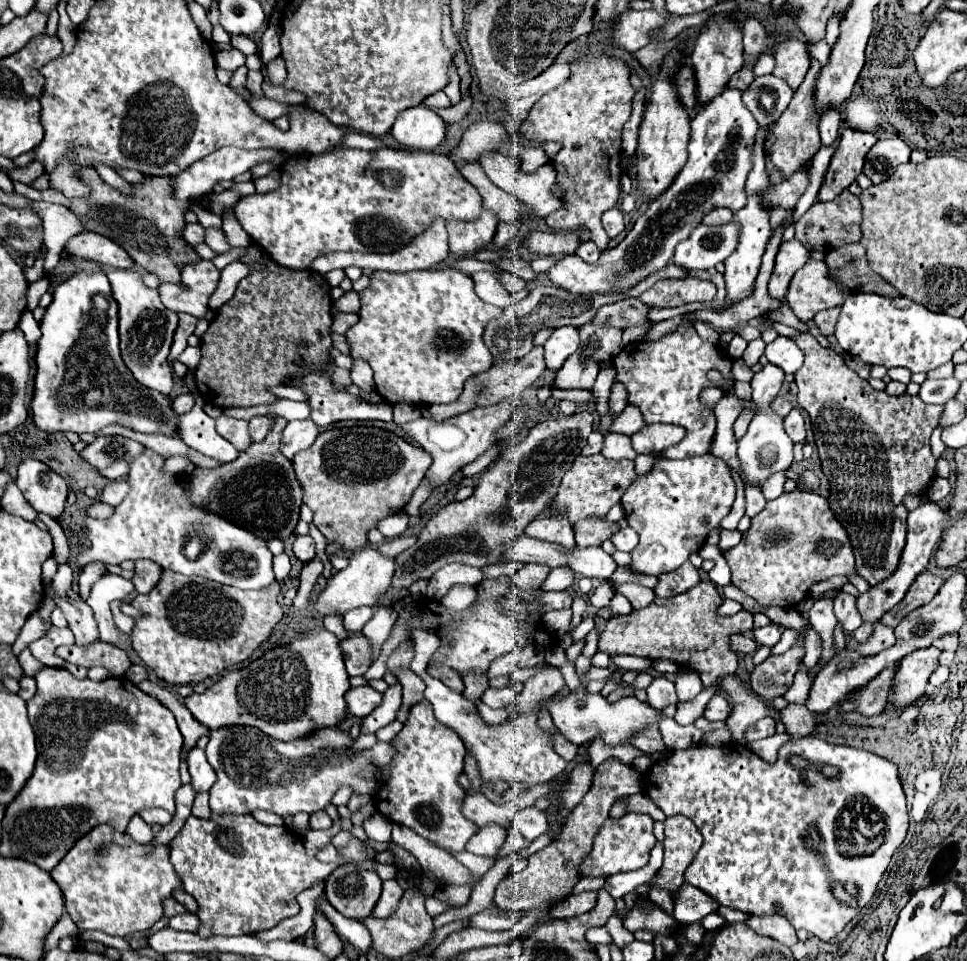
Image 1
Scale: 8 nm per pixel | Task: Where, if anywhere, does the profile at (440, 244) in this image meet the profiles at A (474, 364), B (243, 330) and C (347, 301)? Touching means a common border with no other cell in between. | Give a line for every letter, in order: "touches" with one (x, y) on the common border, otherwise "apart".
A: touches (407, 271)
B: touches (316, 271)
C: apart

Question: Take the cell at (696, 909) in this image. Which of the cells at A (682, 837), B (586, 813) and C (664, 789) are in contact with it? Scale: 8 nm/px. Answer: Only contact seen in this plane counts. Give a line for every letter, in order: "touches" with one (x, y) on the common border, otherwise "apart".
A: touches (680, 888)
B: apart
C: touches (704, 892)

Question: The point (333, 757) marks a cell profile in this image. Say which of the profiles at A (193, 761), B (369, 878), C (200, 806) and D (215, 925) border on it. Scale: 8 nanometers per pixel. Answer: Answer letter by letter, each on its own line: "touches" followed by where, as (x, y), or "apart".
A: touches (212, 768)
B: apart
C: touches (208, 802)
D: touches (230, 815)

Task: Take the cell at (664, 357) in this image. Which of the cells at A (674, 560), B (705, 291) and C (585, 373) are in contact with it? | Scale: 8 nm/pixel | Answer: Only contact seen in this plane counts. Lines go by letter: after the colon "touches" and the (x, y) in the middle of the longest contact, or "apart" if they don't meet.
A: touches (684, 458)
B: apart
C: touches (617, 352)

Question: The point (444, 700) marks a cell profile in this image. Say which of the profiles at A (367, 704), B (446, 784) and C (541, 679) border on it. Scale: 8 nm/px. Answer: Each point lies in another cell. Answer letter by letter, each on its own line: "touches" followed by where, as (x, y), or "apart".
A: apart
B: touches (446, 724)
C: touches (527, 712)

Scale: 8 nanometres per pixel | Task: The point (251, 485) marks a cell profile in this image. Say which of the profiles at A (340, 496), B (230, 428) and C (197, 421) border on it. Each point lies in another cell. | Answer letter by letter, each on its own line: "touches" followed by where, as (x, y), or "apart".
A: touches (298, 481)
B: touches (247, 448)
C: touches (234, 459)

